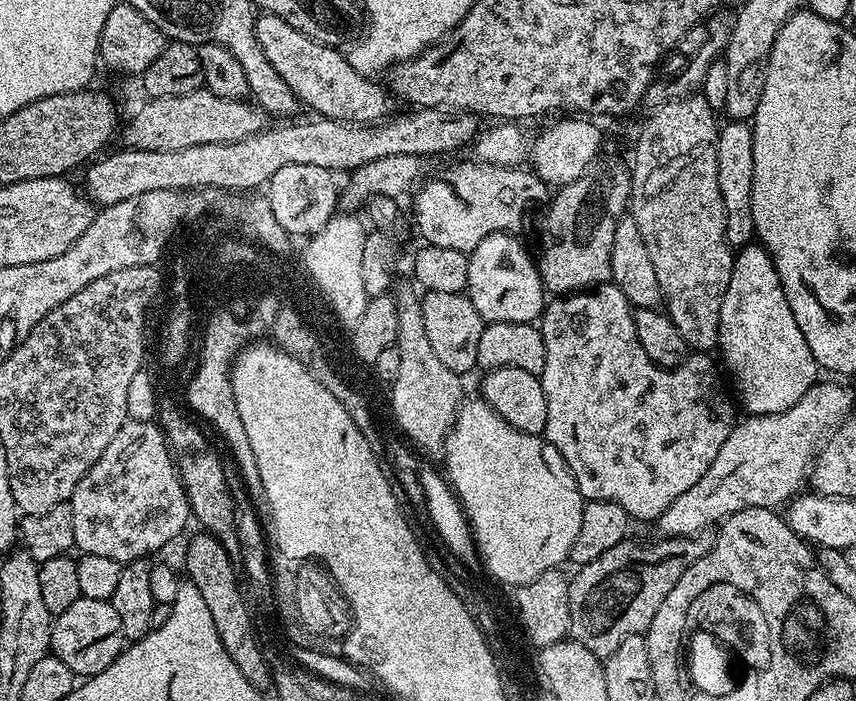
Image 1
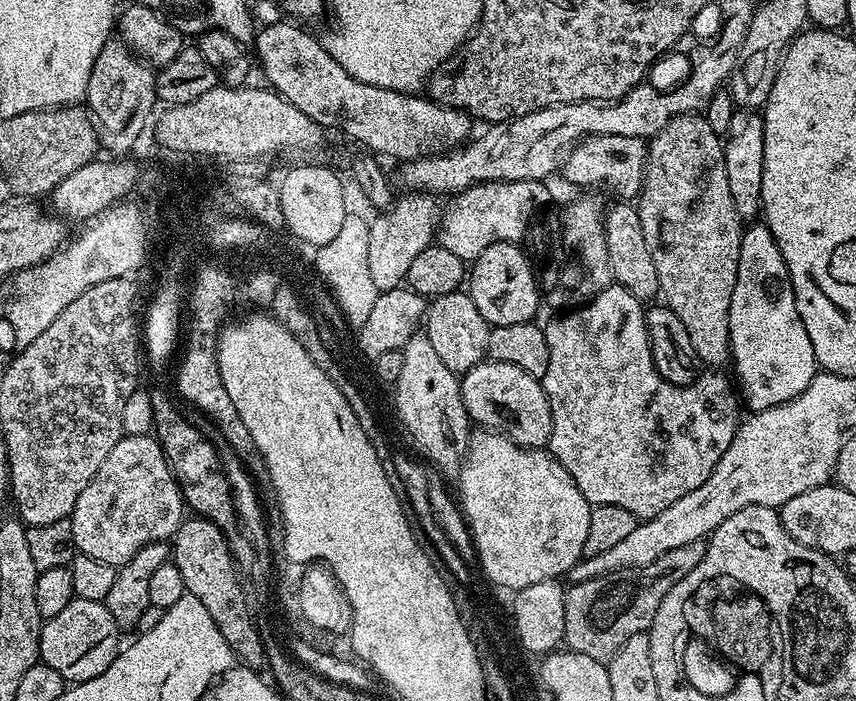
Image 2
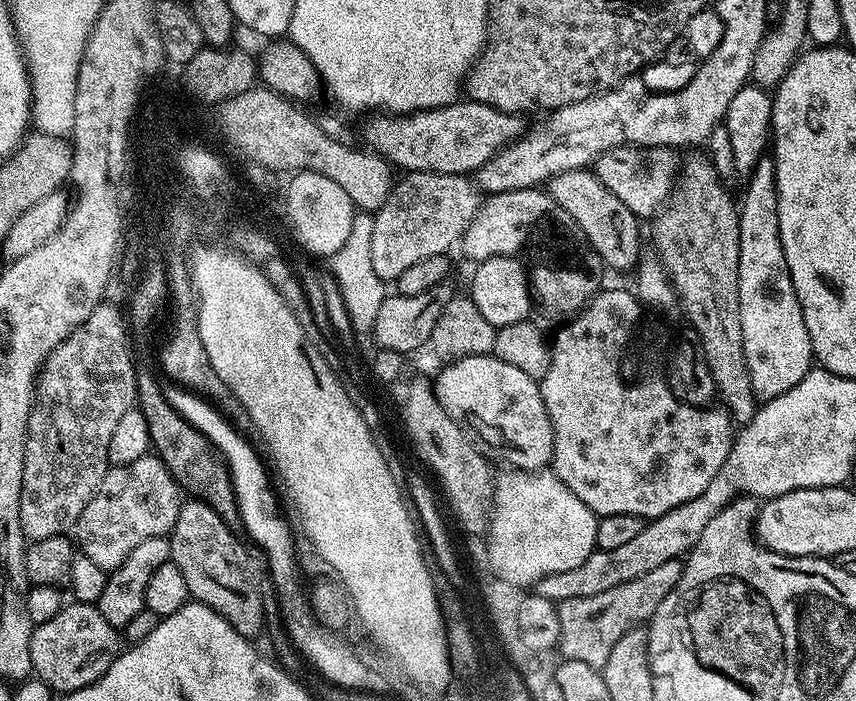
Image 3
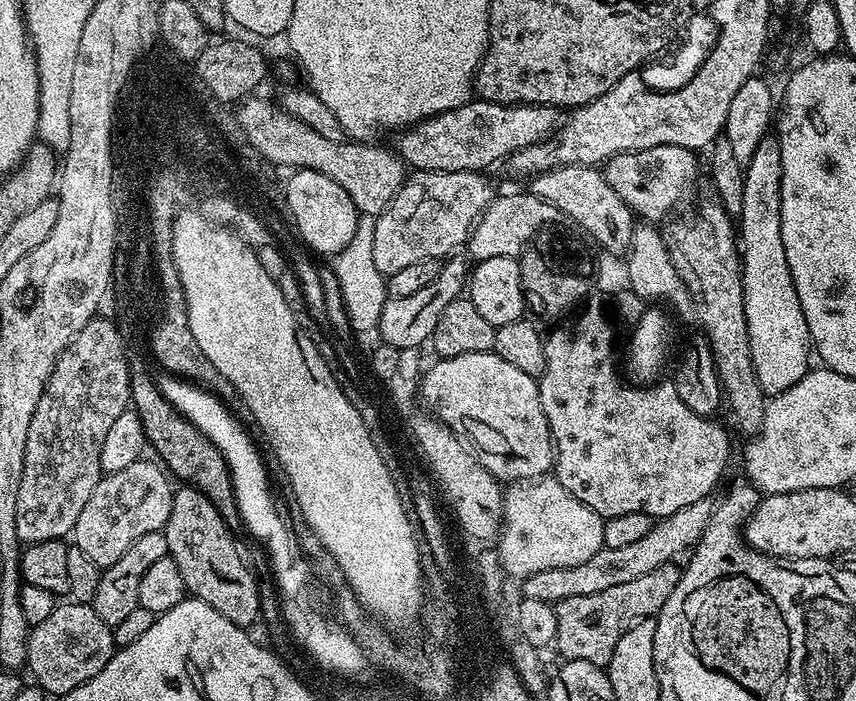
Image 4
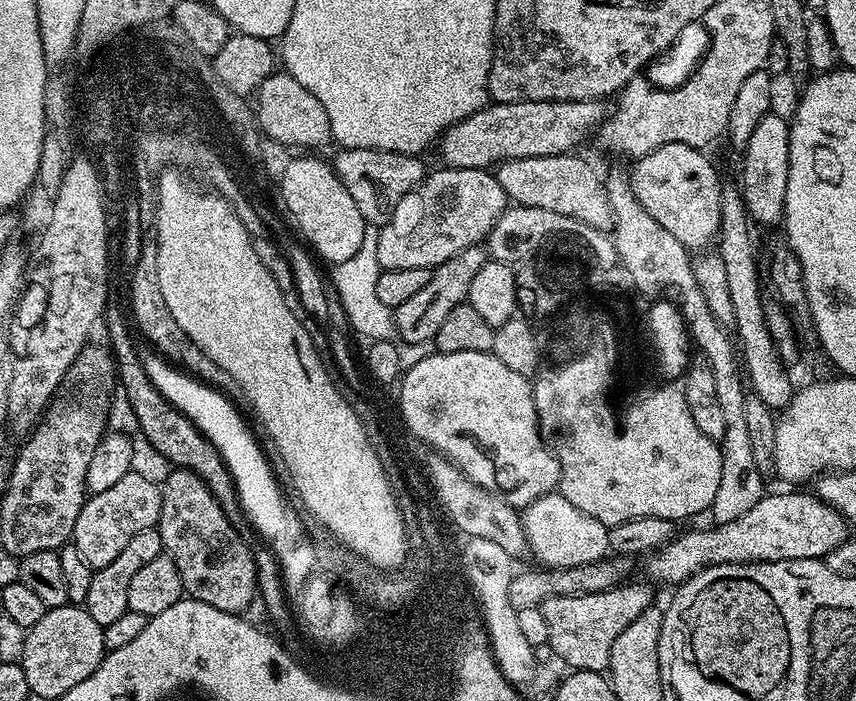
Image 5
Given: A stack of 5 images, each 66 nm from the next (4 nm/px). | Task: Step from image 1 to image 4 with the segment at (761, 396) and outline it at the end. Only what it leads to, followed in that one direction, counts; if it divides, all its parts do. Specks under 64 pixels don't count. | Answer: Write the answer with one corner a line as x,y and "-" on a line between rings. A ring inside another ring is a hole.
765,138
760,142
758,150
754,150
754,158
744,169
742,214
738,218
738,247
740,277
744,287
744,313
754,374
765,397
781,396
810,370
808,359
813,359
814,349
810,326
806,326
806,314
802,314
802,302
798,302
790,266
786,262
786,246
782,246
782,150
779,140
775,138

